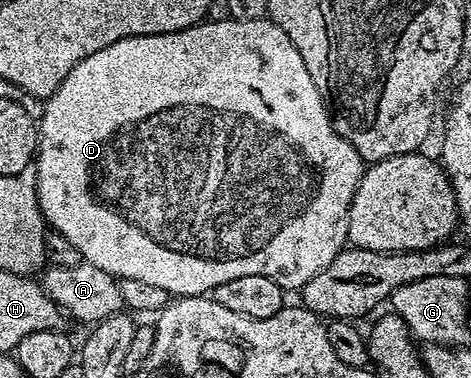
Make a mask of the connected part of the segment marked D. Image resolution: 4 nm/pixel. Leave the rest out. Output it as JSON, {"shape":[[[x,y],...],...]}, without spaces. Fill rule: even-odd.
{"shape":[[[270,19],[258,21],[212,20],[205,20],[201,24],[192,25],[189,29],[183,29],[177,33],[159,33],[158,35],[118,39],[118,43],[110,43],[110,47],[102,47],[102,51],[94,51],[94,55],[82,59],[82,63],[78,63],[74,67],[74,71],[70,71],[70,75],[66,75],[66,79],[62,79],[60,86],[43,102],[44,114],[39,114],[38,117],[38,148],[34,158],[34,168],[40,210],[45,222],[55,232],[66,235],[66,239],[70,239],[70,243],[74,243],[74,247],[78,247],[78,251],[81,252],[83,260],[87,264],[98,267],[117,279],[142,279],[142,283],[154,283],[154,287],[162,287],[162,291],[176,297],[199,297],[211,294],[212,290],[218,287],[218,283],[227,283],[229,279],[239,279],[241,275],[266,275],[270,279],[274,279],[274,283],[281,285],[285,291],[292,291],[292,289],[300,291],[303,290],[307,281],[314,279],[314,275],[318,275],[318,271],[325,269],[349,244],[350,203],[354,199],[354,191],[358,187],[358,183],[364,178],[366,163],[360,158],[358,151],[354,151],[354,147],[350,143],[346,143],[346,139],[342,139],[342,135],[338,135],[334,131],[332,120],[328,118],[328,109],[324,105],[324,100],[320,98],[318,87],[314,87],[314,79],[310,79],[310,71],[306,71],[306,63],[302,63],[302,55],[298,55],[294,43],[290,43],[290,39],[286,35],[286,31],[282,31],[282,27],[278,27]]]}

